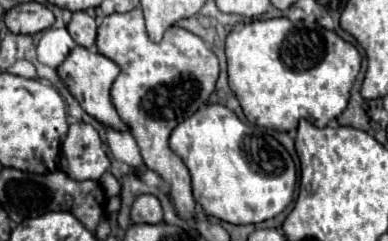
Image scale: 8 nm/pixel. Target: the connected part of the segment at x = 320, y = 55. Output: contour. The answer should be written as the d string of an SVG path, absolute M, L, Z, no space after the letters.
M289 18L253 20L249 24L237 26L227 36L225 54L229 86L237 96L247 120L251 124L279 132L295 130L301 118L319 128L327 126L329 120L337 118L347 108L351 86L361 68L361 54L353 44L345 42L335 32L321 28L317 22L291 22Z

